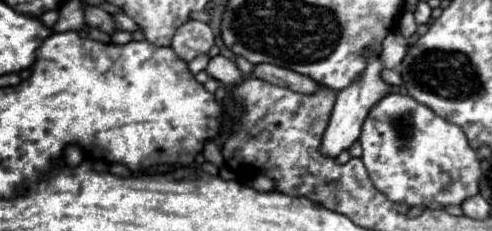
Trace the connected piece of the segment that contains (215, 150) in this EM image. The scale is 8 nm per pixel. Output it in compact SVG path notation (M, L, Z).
M205 141L205 147L203 147L203 155L205 155L205 159L207 161L211 161L213 165L217 165L217 167L221 167L223 165L223 157L221 157L221 149L219 149L219 145L215 143L215 141Z

